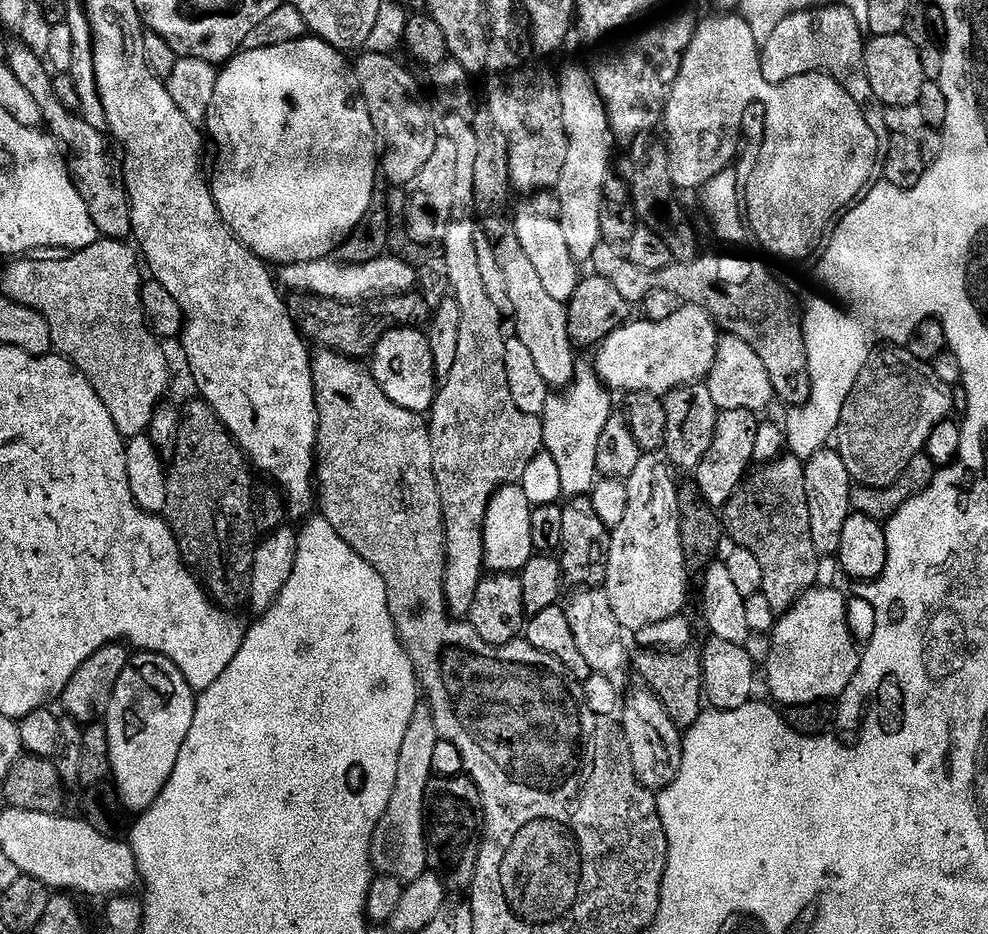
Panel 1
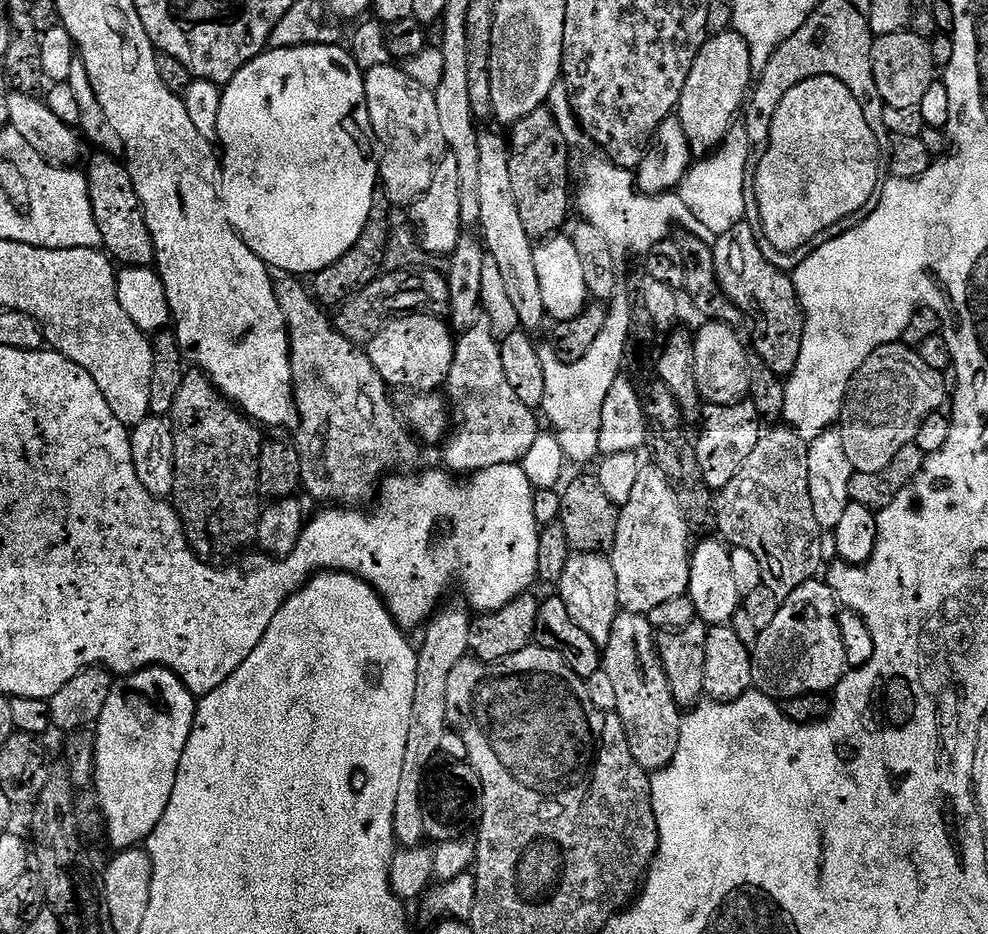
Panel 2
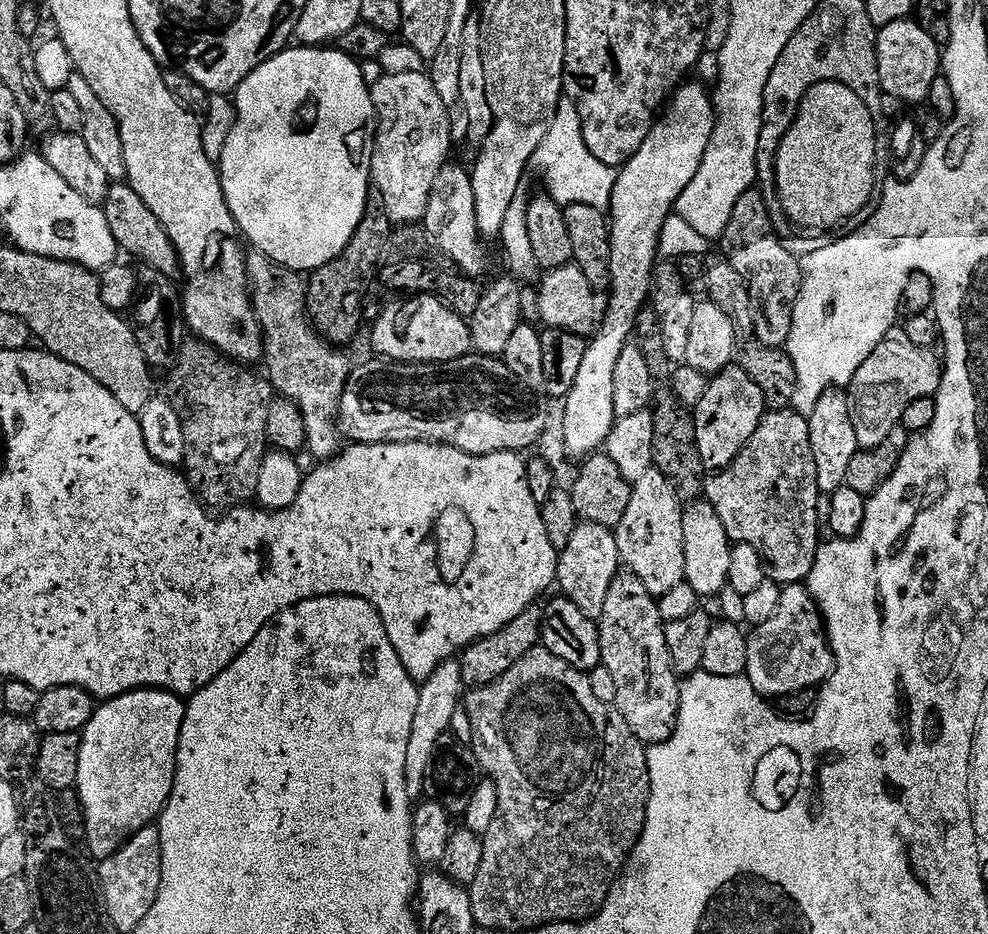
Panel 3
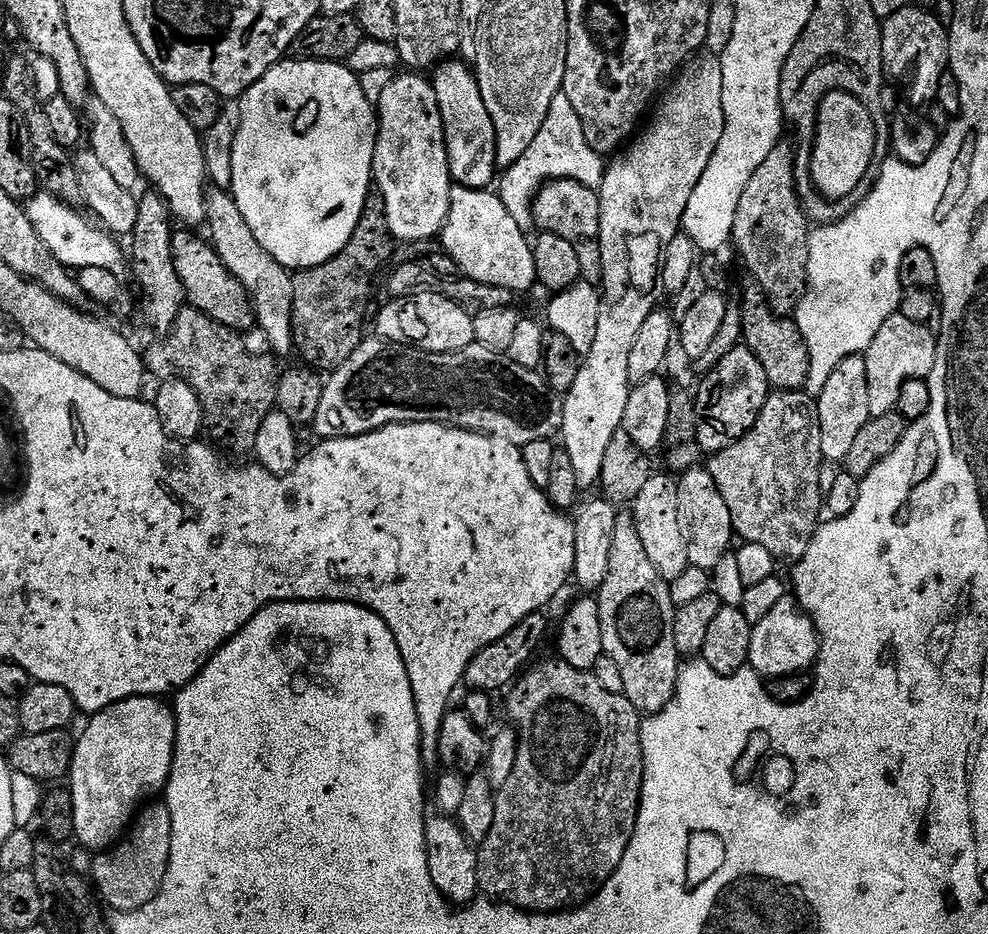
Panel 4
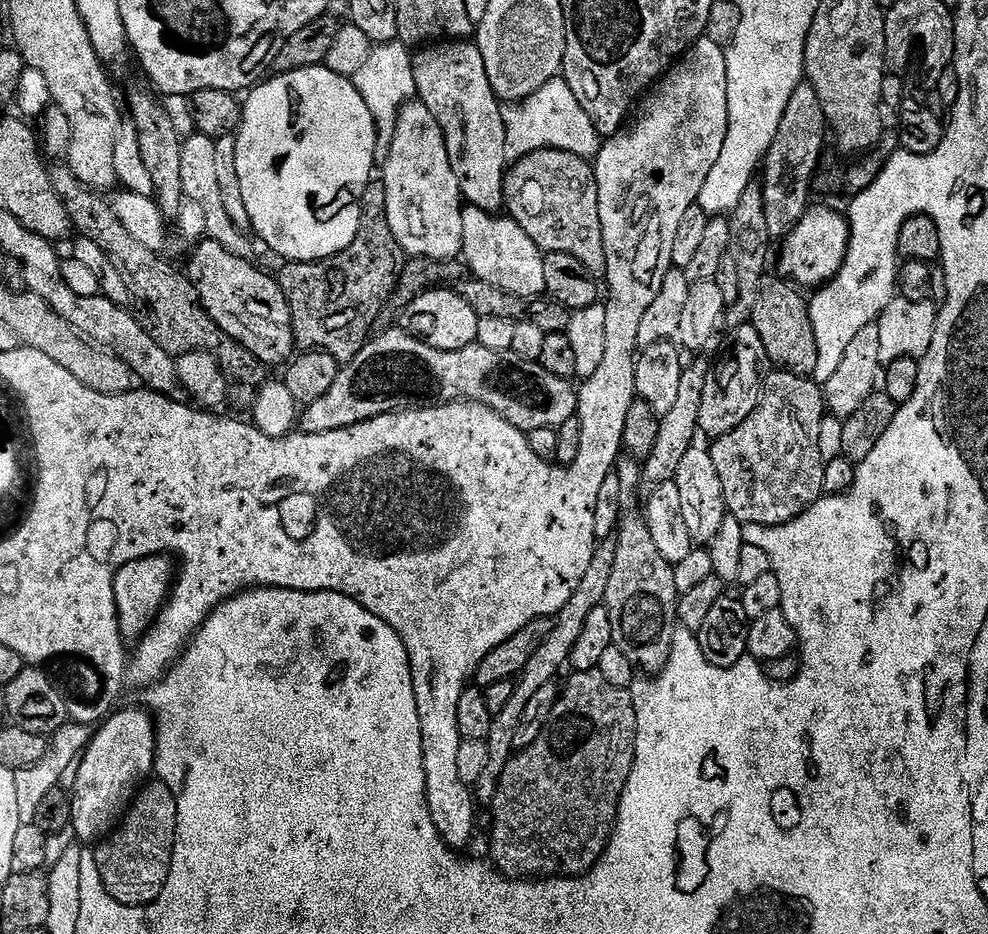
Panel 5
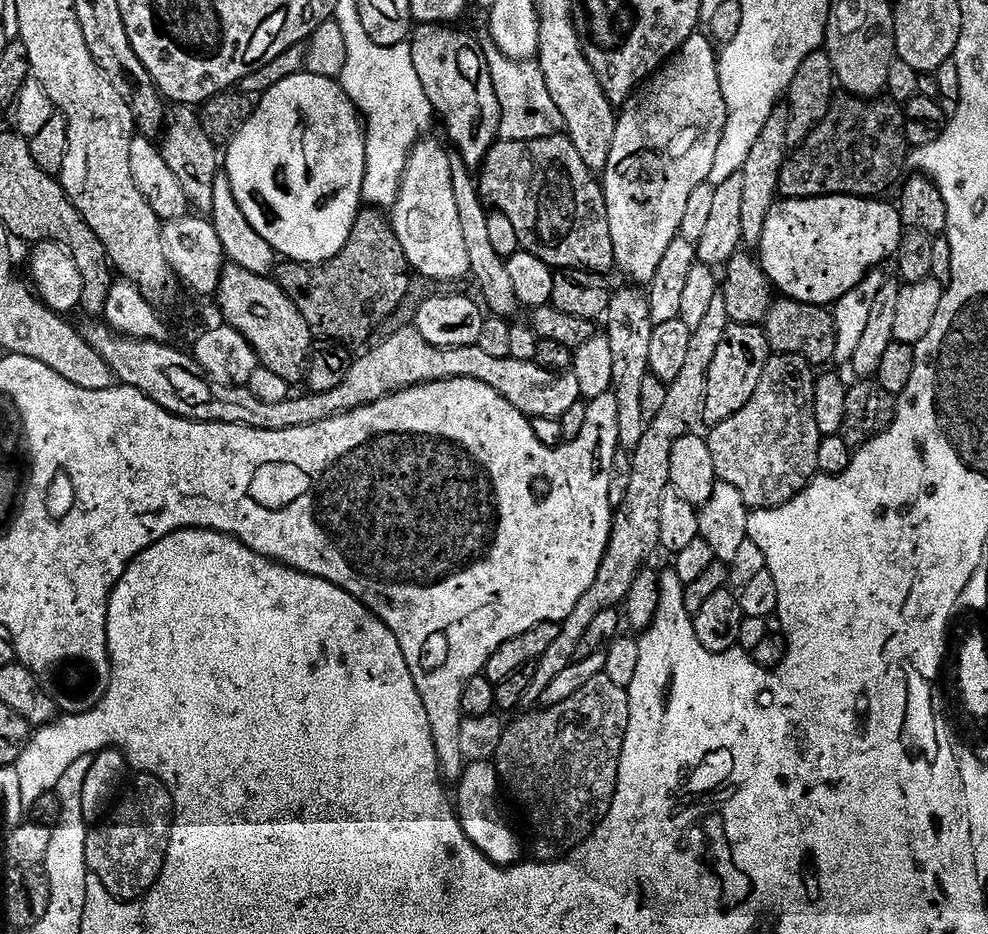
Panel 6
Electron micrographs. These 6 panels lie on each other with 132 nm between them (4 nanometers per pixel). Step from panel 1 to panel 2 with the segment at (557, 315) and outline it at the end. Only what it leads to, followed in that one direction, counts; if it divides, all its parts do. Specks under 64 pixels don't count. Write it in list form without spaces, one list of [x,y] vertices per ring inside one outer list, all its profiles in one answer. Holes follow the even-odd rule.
[[[480,132],[478,138],[478,206],[480,207],[479,235],[486,249],[487,255],[498,262],[498,271],[502,273],[502,279],[506,285],[506,291],[514,306],[518,310],[520,328],[533,330],[540,328],[546,321],[544,303],[542,302],[542,286],[538,286],[538,273],[534,270],[534,240],[526,234],[526,226],[522,226],[522,217],[518,215],[518,202],[514,198],[514,190],[510,187],[510,158],[508,153],[510,144],[496,132]]]

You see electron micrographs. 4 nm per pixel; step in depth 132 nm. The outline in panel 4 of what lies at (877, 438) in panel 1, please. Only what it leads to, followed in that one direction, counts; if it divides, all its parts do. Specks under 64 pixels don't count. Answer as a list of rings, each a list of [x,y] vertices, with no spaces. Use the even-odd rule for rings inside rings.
[[[893,314],[881,322],[880,329],[873,334],[868,344],[868,352],[863,353],[872,417],[896,411],[898,394],[902,394],[902,386],[906,386],[906,382],[928,380],[931,377],[937,343],[938,339],[931,334],[928,325],[910,322],[910,318],[905,316]]]

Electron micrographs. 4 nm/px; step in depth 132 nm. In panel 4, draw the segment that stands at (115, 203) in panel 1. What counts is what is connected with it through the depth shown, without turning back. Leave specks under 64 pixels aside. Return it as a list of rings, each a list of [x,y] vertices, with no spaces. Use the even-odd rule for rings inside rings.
[[[176,230],[172,233],[174,270],[178,270],[178,278],[184,287],[187,303],[222,326],[241,334],[247,333],[247,328],[256,324],[256,314],[252,311],[252,300],[246,294],[242,282],[238,282],[238,278],[234,278],[230,270],[226,270],[226,266],[207,239],[199,240],[188,232],[191,231]]]

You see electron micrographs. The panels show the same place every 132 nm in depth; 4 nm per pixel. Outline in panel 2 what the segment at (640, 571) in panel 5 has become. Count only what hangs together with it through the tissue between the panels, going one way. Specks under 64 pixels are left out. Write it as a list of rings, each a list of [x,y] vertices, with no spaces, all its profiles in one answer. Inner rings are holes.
[[[626,611],[617,615],[614,628],[610,630],[610,642],[606,642],[602,650],[602,671],[610,674],[613,682],[618,697],[615,713],[624,724],[634,762],[649,774],[659,772],[678,750],[682,709],[670,690],[647,615]]]

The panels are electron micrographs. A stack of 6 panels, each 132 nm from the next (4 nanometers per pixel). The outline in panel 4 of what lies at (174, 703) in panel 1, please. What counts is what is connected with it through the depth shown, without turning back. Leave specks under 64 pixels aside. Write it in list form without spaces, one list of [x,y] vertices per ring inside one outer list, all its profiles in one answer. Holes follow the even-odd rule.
[[[154,696],[118,702],[95,713],[75,741],[70,769],[74,836],[89,848],[89,853],[111,848],[123,837],[142,805],[151,801],[155,792],[165,791],[176,749],[176,714],[164,703]]]

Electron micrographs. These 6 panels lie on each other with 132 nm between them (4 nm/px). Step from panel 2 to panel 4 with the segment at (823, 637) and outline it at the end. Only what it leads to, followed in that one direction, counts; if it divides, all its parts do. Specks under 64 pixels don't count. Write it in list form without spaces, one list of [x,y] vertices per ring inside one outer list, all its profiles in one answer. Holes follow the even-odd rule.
[[[786,594],[782,602],[777,602],[771,608],[770,614],[762,618],[762,622],[752,625],[747,663],[761,678],[773,680],[807,673],[819,656],[820,635],[795,595]]]

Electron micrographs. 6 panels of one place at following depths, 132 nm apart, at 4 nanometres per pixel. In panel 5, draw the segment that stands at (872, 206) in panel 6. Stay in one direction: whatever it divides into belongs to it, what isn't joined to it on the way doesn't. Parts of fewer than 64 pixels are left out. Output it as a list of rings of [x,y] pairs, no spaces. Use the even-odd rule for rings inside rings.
[[[809,207],[791,232],[783,237],[781,244],[784,245],[780,248],[779,275],[801,289],[819,289],[831,282],[838,270],[842,270],[842,262],[848,249],[848,221],[845,213],[835,212],[832,208]]]

